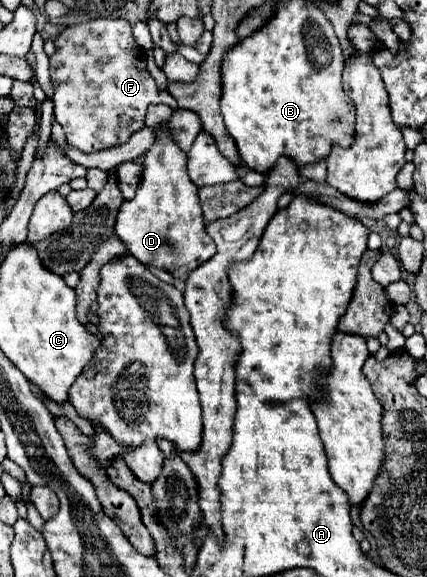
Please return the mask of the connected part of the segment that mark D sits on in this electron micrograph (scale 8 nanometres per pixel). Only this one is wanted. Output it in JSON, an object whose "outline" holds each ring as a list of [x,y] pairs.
{"outline":[[[149,105],[145,127],[155,133],[155,143],[143,155],[143,177],[137,187],[137,195],[131,201],[123,201],[115,219],[115,233],[125,243],[127,251],[139,259],[143,265],[159,267],[171,273],[177,281],[185,281],[185,277],[199,267],[201,263],[209,261],[215,255],[215,243],[205,231],[203,209],[199,209],[199,187],[187,177],[187,153],[175,145],[175,139],[167,133],[167,121],[171,119],[173,109],[169,105]]]}

